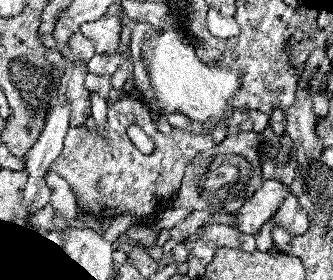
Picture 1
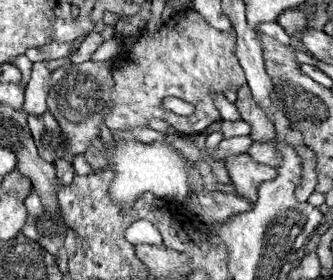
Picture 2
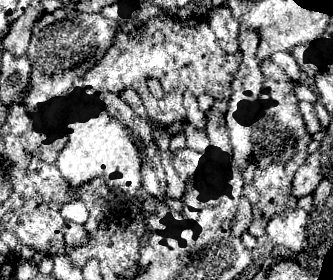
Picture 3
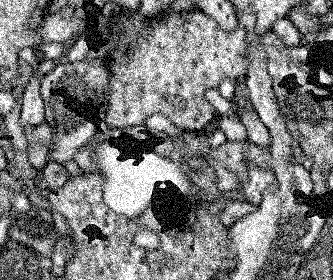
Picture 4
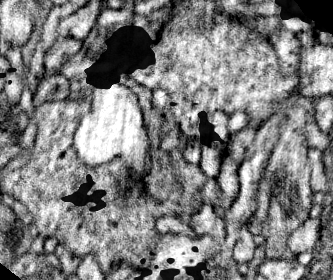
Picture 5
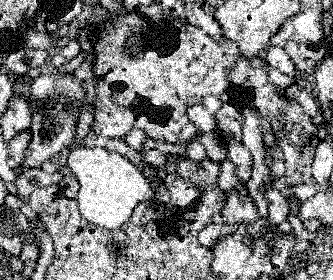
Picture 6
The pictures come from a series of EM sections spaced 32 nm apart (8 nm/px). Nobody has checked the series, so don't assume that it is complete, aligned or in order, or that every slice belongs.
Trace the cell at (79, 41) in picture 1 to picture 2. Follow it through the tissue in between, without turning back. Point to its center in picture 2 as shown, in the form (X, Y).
(261, 152)

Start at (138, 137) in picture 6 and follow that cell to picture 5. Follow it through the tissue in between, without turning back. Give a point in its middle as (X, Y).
(162, 102)

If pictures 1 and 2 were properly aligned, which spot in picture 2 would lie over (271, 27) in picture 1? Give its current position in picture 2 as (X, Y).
(101, 252)

